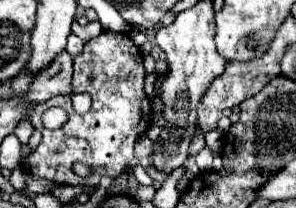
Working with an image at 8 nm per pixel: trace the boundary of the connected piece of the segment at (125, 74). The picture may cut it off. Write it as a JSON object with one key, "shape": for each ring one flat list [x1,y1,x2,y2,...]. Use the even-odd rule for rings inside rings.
{"shape":[[105,30,101,32,101,36,85,42,83,54,75,56,73,92,75,94,89,92,93,98,91,110,87,114,77,114,71,106,71,96,57,96,45,104,39,104,37,110,31,112,31,124,41,130,43,140,29,154,29,158,21,162,21,168,49,182,69,186,97,188,101,176,115,178,133,158,135,140,151,124,151,102,143,90,143,80,145,80,143,54,129,36],[51,106,61,106,69,114,69,122,59,130,47,130,41,124,41,114],[75,160,91,164,93,174,89,178,73,174,71,164]]}

